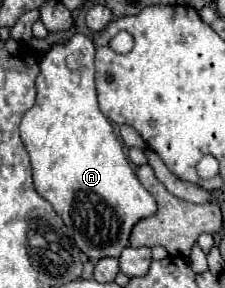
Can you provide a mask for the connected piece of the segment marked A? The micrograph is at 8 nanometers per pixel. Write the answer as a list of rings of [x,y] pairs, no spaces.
[[[75,34],[65,44],[55,44],[45,54],[45,58],[39,64],[39,76],[35,80],[37,100],[21,120],[21,140],[31,158],[33,184],[37,194],[51,202],[55,212],[63,218],[65,226],[69,228],[69,234],[73,236],[75,244],[91,260],[99,260],[105,256],[117,258],[121,250],[129,244],[129,232],[133,224],[145,216],[153,216],[153,212],[157,212],[157,204],[137,180],[135,170],[127,162],[109,120],[101,114],[97,106],[93,60],[93,42],[83,34]]]

